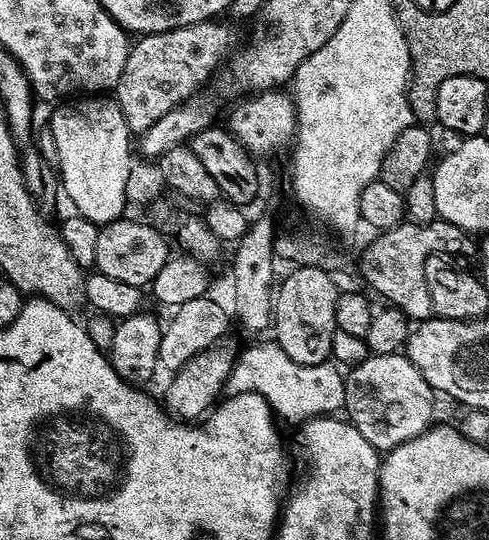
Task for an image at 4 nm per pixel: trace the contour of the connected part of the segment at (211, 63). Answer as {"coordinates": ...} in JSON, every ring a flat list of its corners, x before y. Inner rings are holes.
{"coordinates":[[209,20,190,24,182,28,174,28,170,32,158,32,157,34,145,34,137,37,131,43,126,60,126,68,122,68,122,76,118,80,114,91,114,99,121,106,126,124,133,135,139,136,154,124,154,120,162,120,166,112,170,112,175,106,181,104,197,93,199,86,204,86,212,78,216,69,225,65,229,57,228,45,232,42,232,30,224,20]]}

